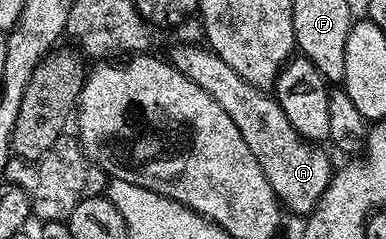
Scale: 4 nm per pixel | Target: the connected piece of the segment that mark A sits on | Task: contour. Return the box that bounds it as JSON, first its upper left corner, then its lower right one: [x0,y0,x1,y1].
[171,44,335,214]

